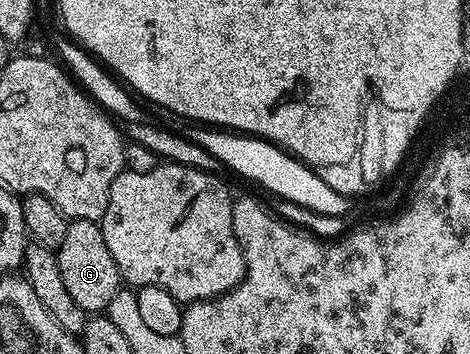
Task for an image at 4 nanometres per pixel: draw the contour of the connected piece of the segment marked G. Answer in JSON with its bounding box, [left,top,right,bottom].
[55,220,121,315]

